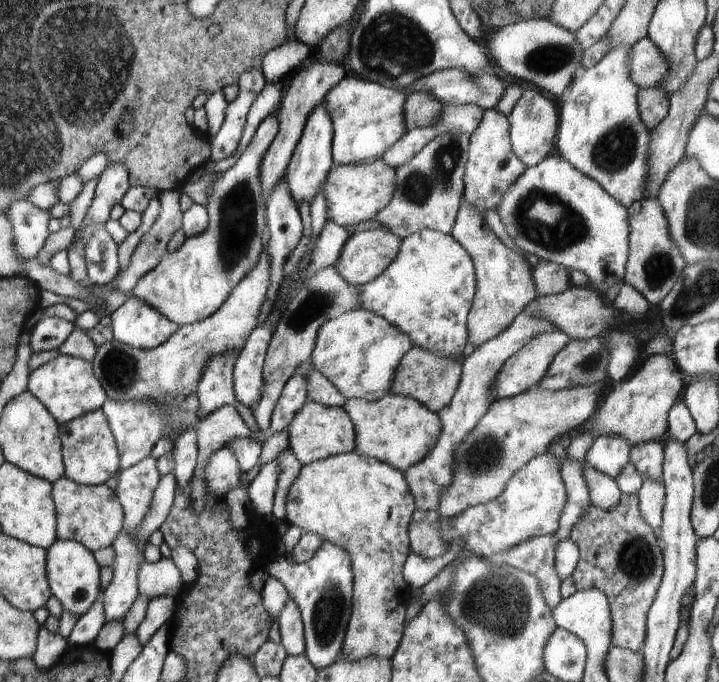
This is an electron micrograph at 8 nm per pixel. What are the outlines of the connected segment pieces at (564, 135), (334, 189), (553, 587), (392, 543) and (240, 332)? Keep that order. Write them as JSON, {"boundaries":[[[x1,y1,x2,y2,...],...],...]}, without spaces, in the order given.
{"boundaries":[[[630,45,612,47,595,66,576,76,564,95,556,138,561,158,598,182,626,209,645,198,651,136,639,116,637,97,641,89,629,76,631,48]],[[383,159,371,164,336,165,329,171,323,183,327,220,345,228,374,219,392,199,394,180,395,170]],[[554,534,535,537,518,547,512,548,509,552,484,557,483,559,485,563,492,565,506,564,532,574,538,580,548,607,553,610,563,600,560,595,562,581,555,572,557,544]],[[355,451,325,457,303,466,289,489,285,508,285,521,289,526,340,545,352,560,355,584,341,656,348,661,360,661,367,657,392,659,403,636,406,608,413,593,403,578,403,567,411,554,407,529,416,509,403,473,378,460,358,455]],[[266,244,256,266,244,276,228,296,219,311,208,319,185,325,159,348,139,350,128,347,115,339,97,348,93,370,107,399,112,401,153,401,159,409,181,407,186,396,197,392,203,370,218,354,240,355,267,300,271,284,271,261]]]}

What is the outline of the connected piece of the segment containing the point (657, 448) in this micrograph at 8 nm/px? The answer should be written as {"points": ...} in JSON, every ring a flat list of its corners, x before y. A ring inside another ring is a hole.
{"points":[[662,440,641,441,631,446,630,462,643,480,662,481,663,446]]}

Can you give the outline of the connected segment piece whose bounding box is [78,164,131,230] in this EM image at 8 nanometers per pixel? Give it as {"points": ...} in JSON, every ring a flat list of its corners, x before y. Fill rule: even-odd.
{"points":[[120,164,108,165,97,179,95,196,79,230,84,230,88,222,108,221,112,208,121,205,126,192,130,189,128,172]]}

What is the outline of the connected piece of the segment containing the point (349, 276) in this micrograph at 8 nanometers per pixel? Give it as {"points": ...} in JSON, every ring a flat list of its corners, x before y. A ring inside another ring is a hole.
{"points":[[382,227,367,232,358,232,349,236,333,268,345,282,360,287,375,280,392,264,399,253,400,246,401,239]]}

